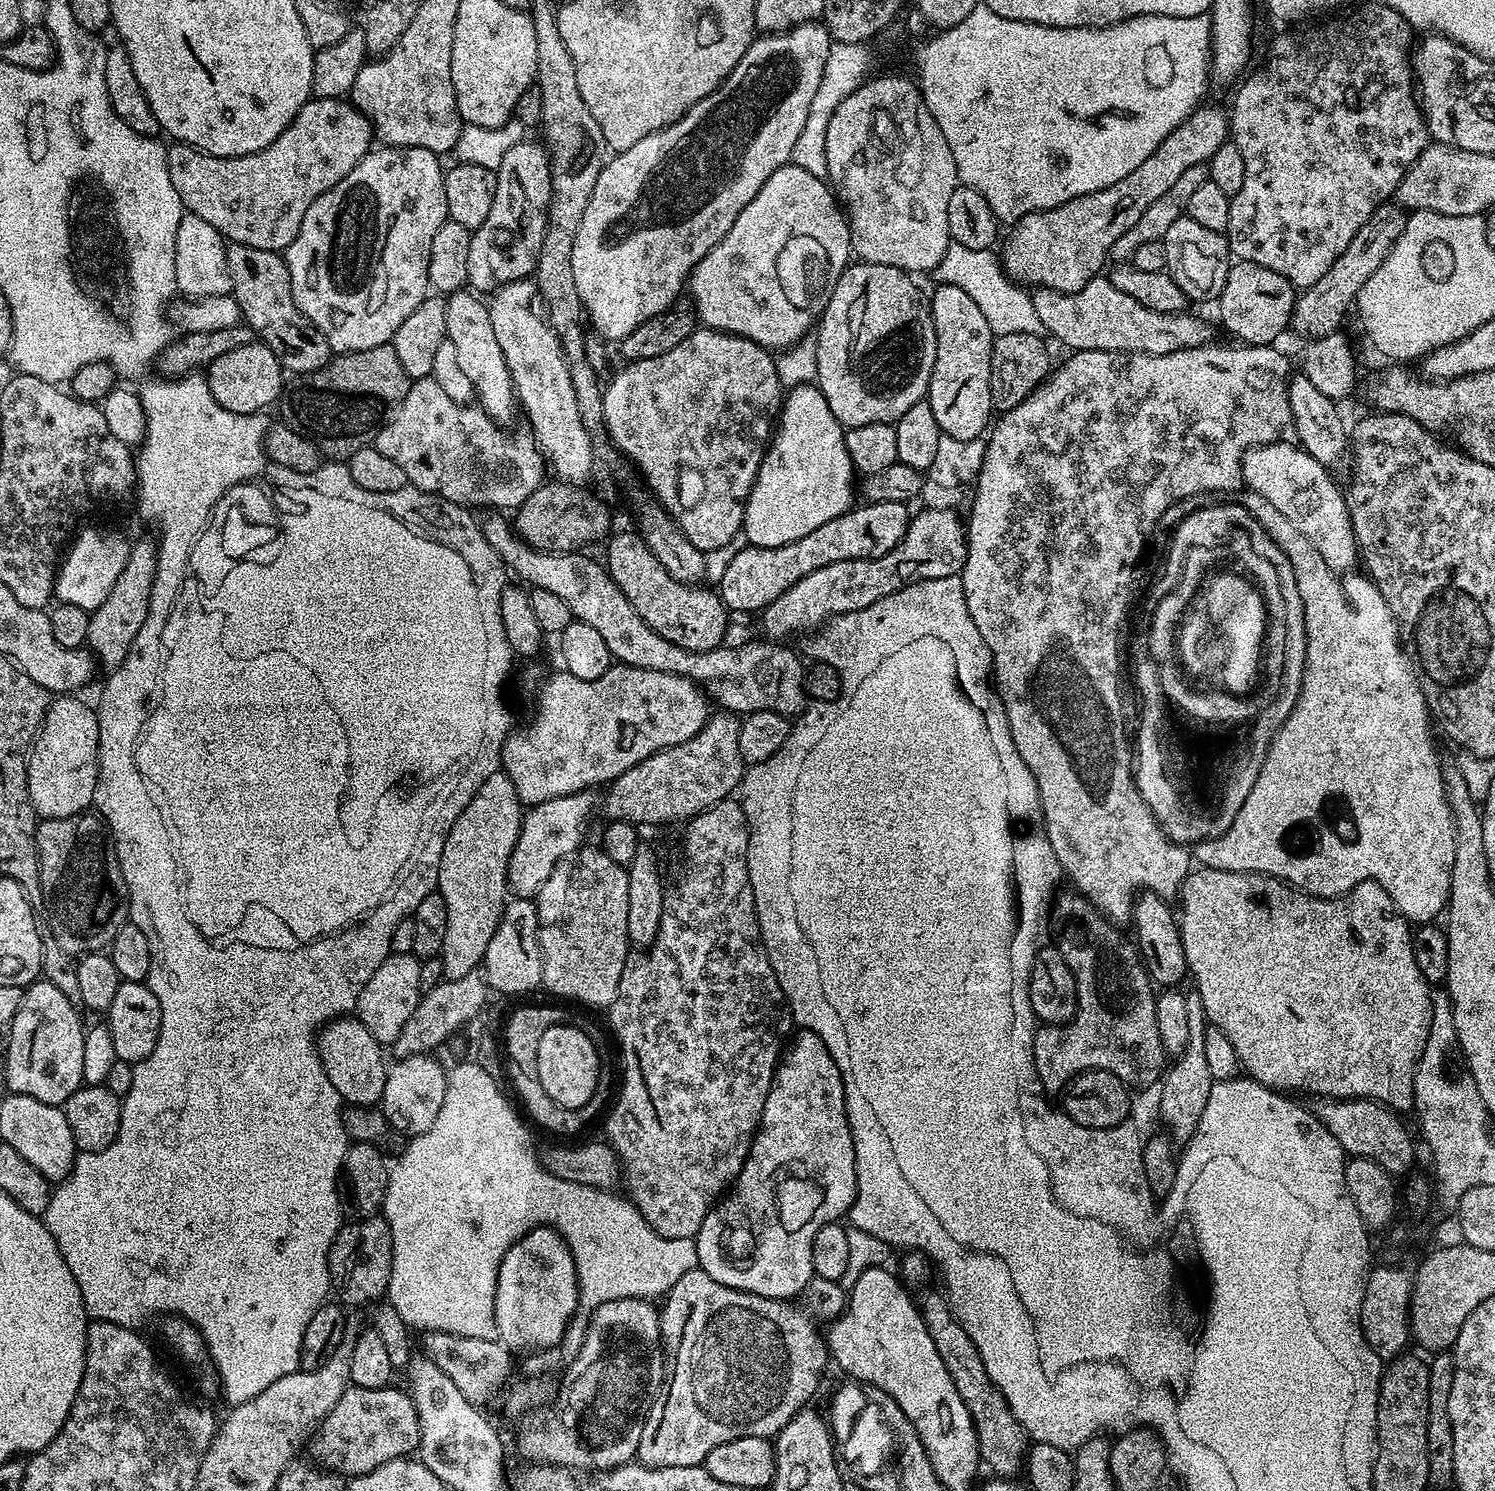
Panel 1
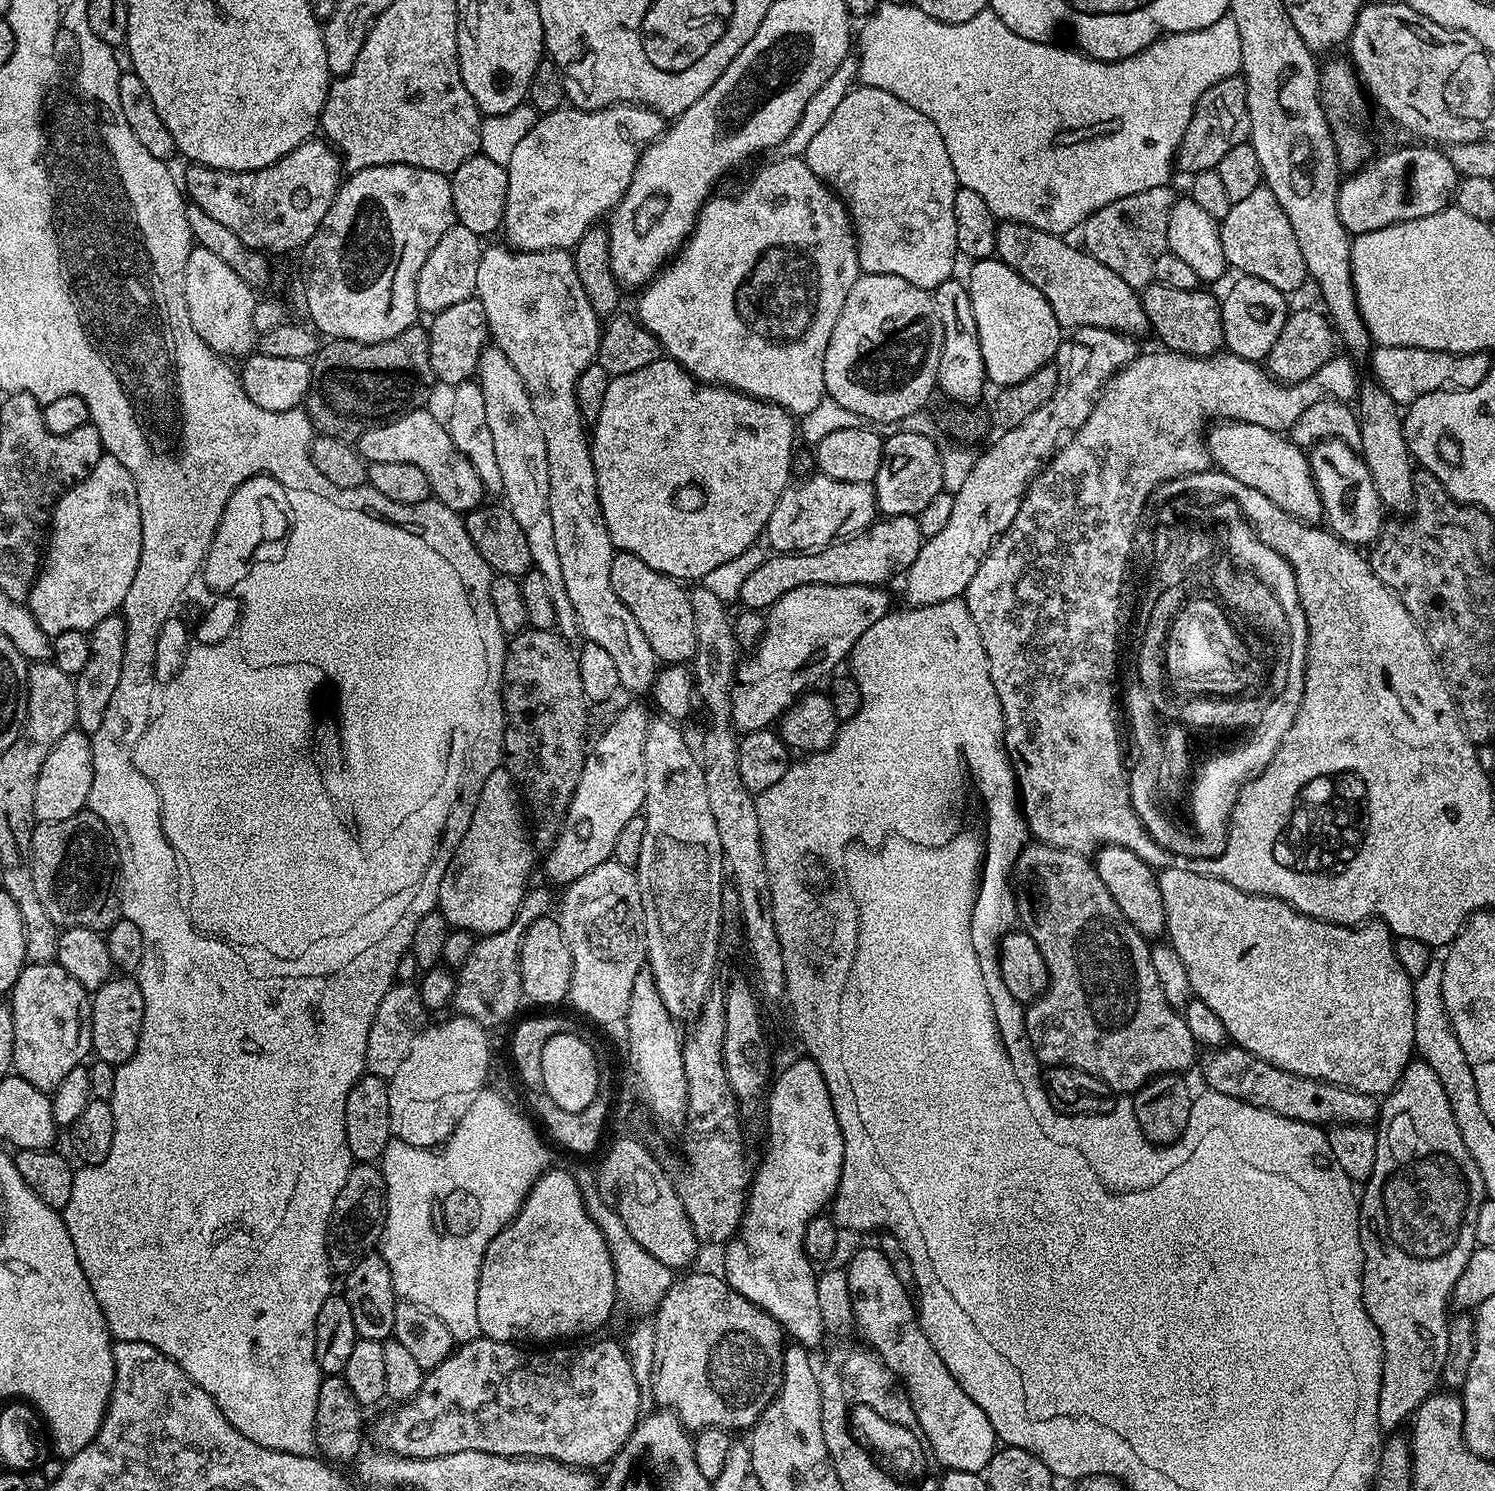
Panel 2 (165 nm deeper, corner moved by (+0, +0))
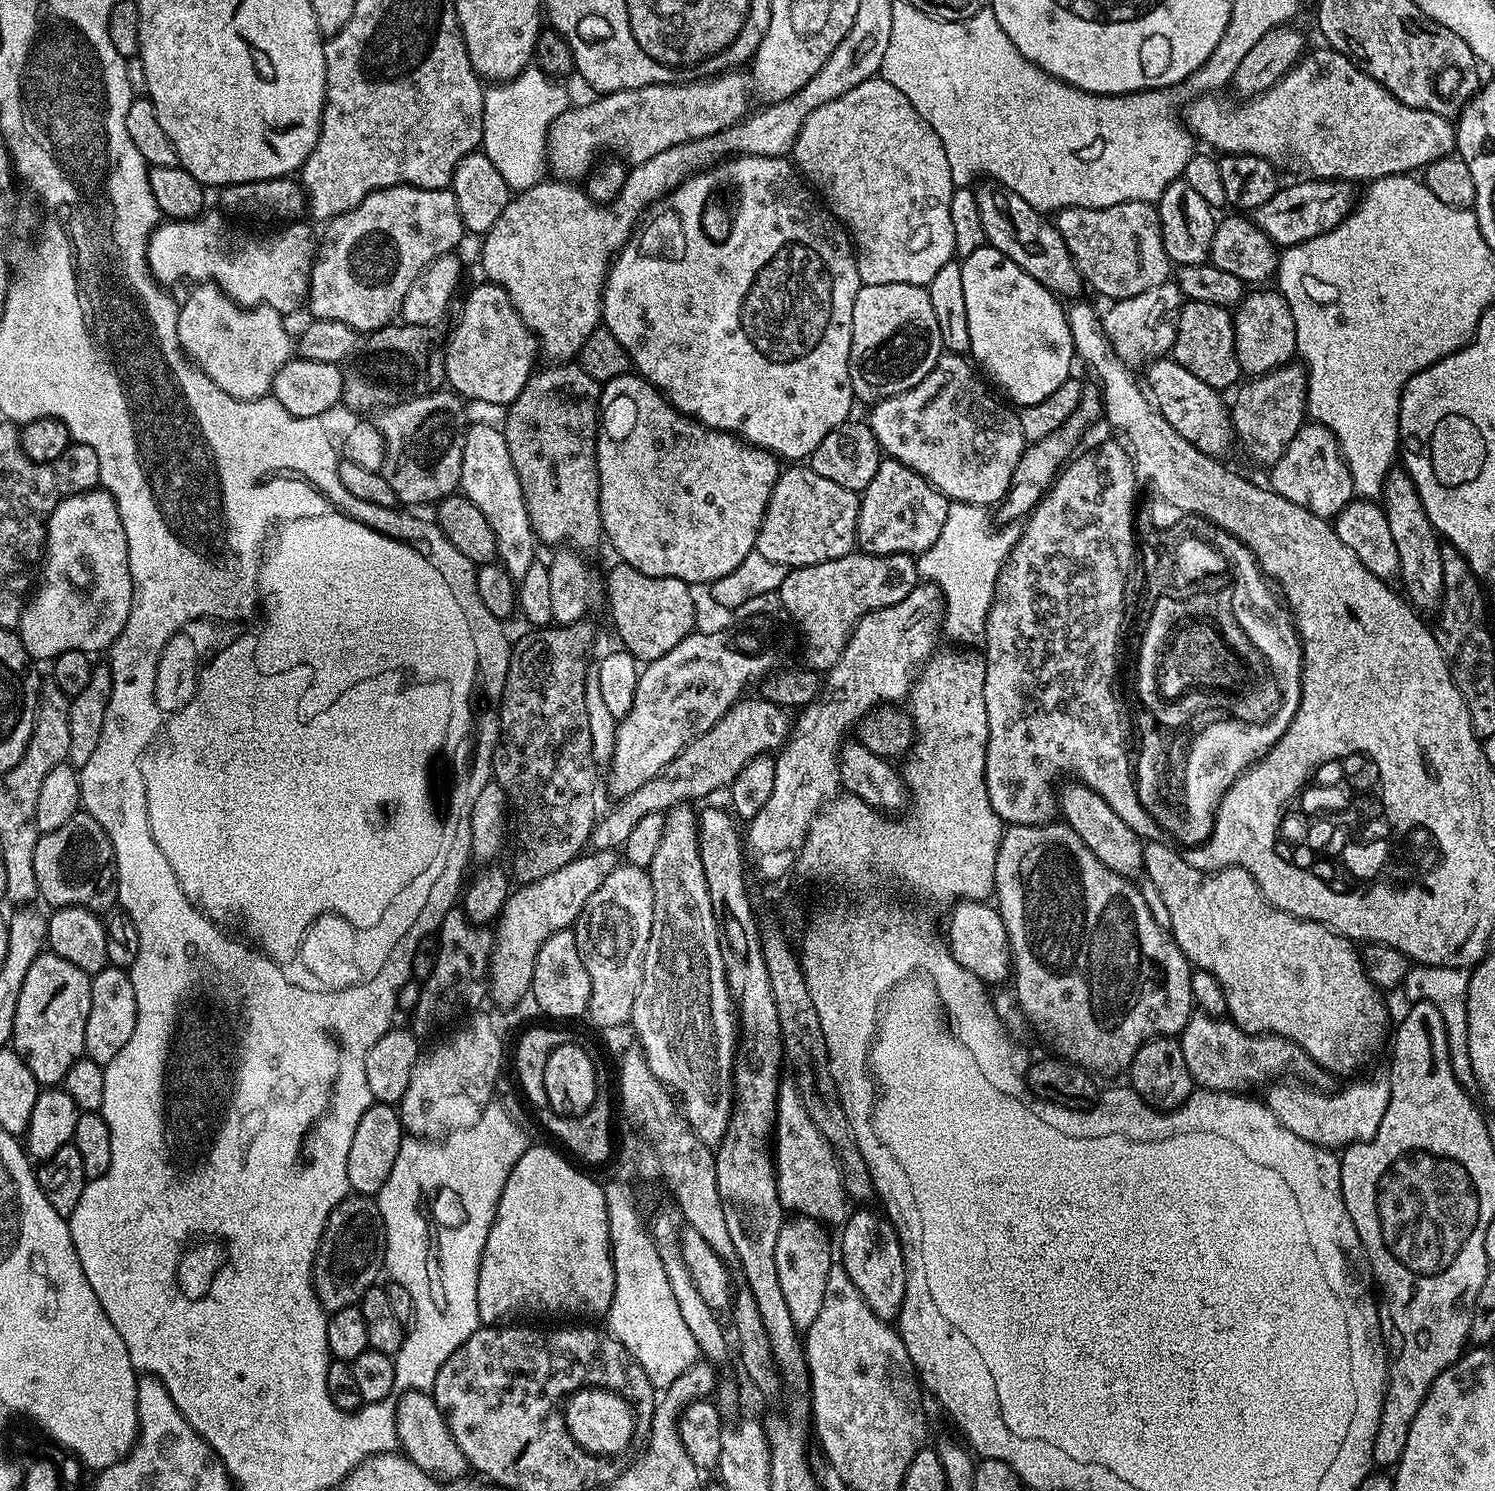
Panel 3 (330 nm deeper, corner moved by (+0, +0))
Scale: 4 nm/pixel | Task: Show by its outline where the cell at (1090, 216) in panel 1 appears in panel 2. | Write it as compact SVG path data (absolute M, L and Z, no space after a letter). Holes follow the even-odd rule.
M1237 74L1222 82L1212 84L1198 98L1194 106L1194 114L1190 118L1190 126L1186 126L1186 134L1182 134L1180 149L1176 151L1174 164L1187 174L1205 172L1218 166L1223 156L1234 150L1234 146L1249 143L1250 110L1246 106L1246 86L1243 75Z

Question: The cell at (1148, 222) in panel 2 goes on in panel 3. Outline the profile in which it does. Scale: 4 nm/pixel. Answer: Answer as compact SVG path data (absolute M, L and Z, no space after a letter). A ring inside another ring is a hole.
M1124 202L1118 206L1104 208L1066 207L1055 215L1056 229L1062 234L1072 260L1079 270L1081 279L1088 283L1102 296L1111 301L1125 300L1154 286L1169 281L1172 263L1165 252L1162 242L1162 230L1159 209L1153 203Z

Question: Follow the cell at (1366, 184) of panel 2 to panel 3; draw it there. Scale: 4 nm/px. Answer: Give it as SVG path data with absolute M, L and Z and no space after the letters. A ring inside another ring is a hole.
M1303 178L1297 184L1285 183L1262 206L1251 209L1250 219L1281 249L1292 248L1315 236L1326 234L1346 219L1354 207L1353 185L1347 180Z

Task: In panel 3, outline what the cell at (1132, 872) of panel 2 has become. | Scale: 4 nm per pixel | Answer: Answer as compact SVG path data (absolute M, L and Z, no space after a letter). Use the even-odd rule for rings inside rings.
M1068 782L1068 784L1059 789L1058 792L1058 812L1062 817L1063 823L1068 824L1094 850L1094 855L1099 858L1103 864L1110 866L1114 874L1136 878L1144 871L1144 844L1140 836L1110 810L1110 805L1102 798L1102 794L1094 794L1090 786L1079 782Z

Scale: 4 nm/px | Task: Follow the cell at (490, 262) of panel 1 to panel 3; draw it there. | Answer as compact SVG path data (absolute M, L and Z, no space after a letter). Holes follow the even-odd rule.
M729 70L682 84L651 84L603 93L582 106L570 106L548 131L551 175L565 182L580 182L596 164L599 152L613 152L613 157L635 166L662 154L662 150L670 150L670 146L701 140L734 126L750 112L750 80L740 72Z

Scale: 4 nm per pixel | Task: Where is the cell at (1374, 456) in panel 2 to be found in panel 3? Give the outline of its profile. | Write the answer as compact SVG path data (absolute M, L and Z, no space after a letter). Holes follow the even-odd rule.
M1393 467L1388 473L1384 483L1382 493L1382 507L1386 514L1386 522L1390 522L1390 534L1394 538L1394 547L1398 549L1398 562L1400 571L1398 573L1399 583L1404 583L1403 591L1413 608L1423 610L1423 608L1439 609L1444 602L1444 571L1442 570L1442 540L1438 535L1436 527L1430 522L1426 510L1422 506L1422 498L1414 486L1414 482L1409 478L1403 467Z

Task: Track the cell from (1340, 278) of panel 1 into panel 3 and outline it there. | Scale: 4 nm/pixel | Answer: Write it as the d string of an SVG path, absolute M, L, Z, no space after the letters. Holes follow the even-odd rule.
M1289 362L1280 368L1267 372L1265 376L1257 376L1247 381L1248 385L1236 396L1236 405L1230 408L1232 430L1238 441L1238 448L1245 452L1256 464L1271 466L1286 454L1286 446L1298 434L1298 430L1306 422L1306 409L1308 407L1308 373L1300 362Z

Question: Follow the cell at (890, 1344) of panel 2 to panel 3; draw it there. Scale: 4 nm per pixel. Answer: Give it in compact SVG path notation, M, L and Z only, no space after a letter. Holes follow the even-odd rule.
M856 1210L842 1225L844 1233L838 1240L838 1260L844 1265L851 1282L865 1300L866 1306L880 1319L892 1322L902 1310L906 1294L906 1270L904 1255L894 1226L879 1211Z

